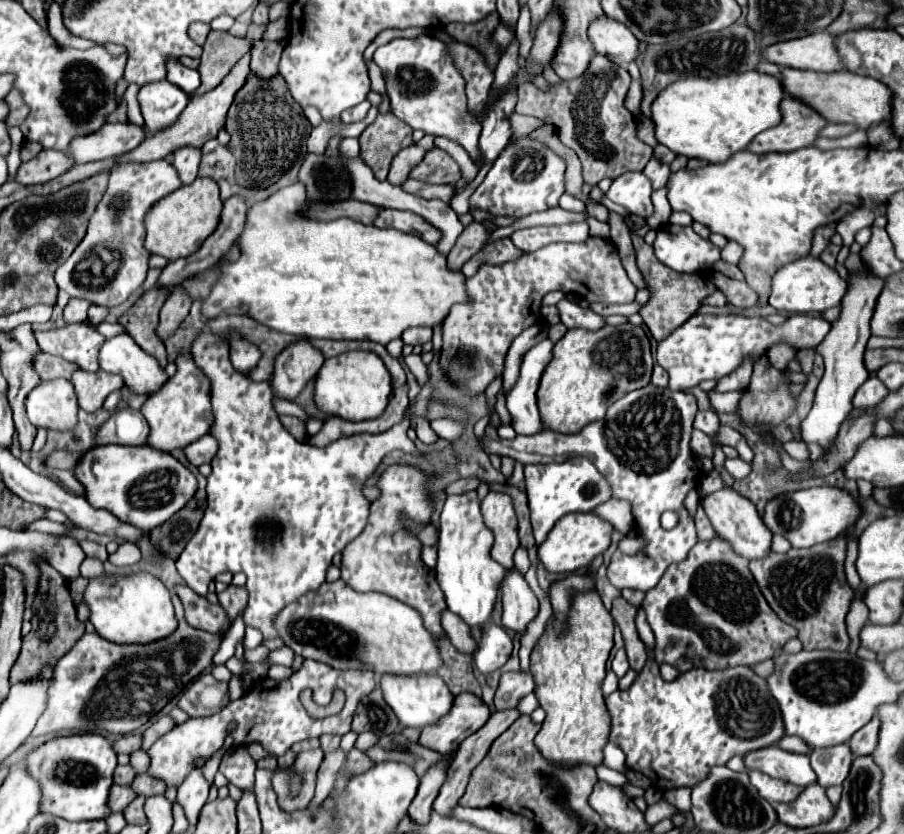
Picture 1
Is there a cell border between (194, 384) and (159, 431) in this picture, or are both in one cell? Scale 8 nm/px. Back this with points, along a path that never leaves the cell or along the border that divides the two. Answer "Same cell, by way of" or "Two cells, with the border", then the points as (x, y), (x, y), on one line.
Same cell, by way of (190, 414), (182, 416)

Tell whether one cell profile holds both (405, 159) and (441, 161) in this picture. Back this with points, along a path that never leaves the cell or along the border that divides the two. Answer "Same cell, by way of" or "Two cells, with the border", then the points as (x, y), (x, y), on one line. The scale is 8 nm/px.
Two cells, with the border (409, 178), (410, 171), (415, 167), (415, 164), (417, 162), (422, 161), (424, 155), (429, 150), (435, 148)

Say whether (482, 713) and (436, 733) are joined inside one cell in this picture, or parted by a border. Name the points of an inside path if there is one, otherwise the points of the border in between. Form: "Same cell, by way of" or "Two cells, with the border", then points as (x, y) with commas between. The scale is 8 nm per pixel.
Same cell, by way of (456, 717)

